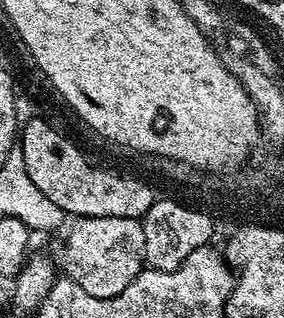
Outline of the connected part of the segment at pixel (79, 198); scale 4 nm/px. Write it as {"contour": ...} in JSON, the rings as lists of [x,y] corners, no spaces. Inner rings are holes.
{"contour":[[[35,115],[22,125],[18,133],[18,146],[25,160],[25,169],[30,182],[42,195],[56,203],[65,215],[76,217],[134,217],[142,219],[146,211],[158,200],[155,193],[144,181],[136,177],[123,177],[108,169],[98,169],[80,154],[75,143],[63,137],[48,121]]]}

